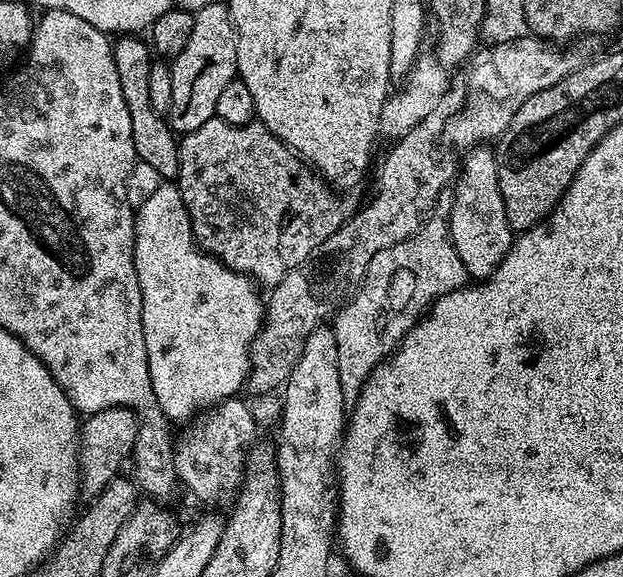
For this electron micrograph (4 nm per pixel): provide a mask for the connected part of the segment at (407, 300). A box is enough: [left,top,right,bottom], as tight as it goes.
[332,231,467,399]

